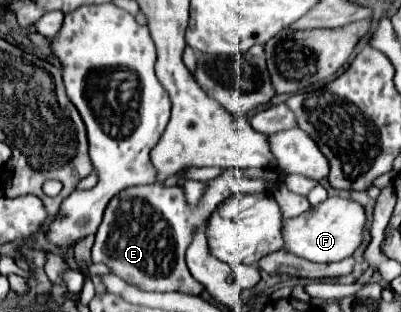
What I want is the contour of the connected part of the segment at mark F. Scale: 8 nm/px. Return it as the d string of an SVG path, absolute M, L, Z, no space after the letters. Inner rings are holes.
M332 196L320 202L318 206L312 206L308 212L296 218L284 220L284 226L282 226L284 248L282 250L310 262L338 262L352 256L354 250L360 246L364 224L366 224L366 214L358 202L350 198Z

